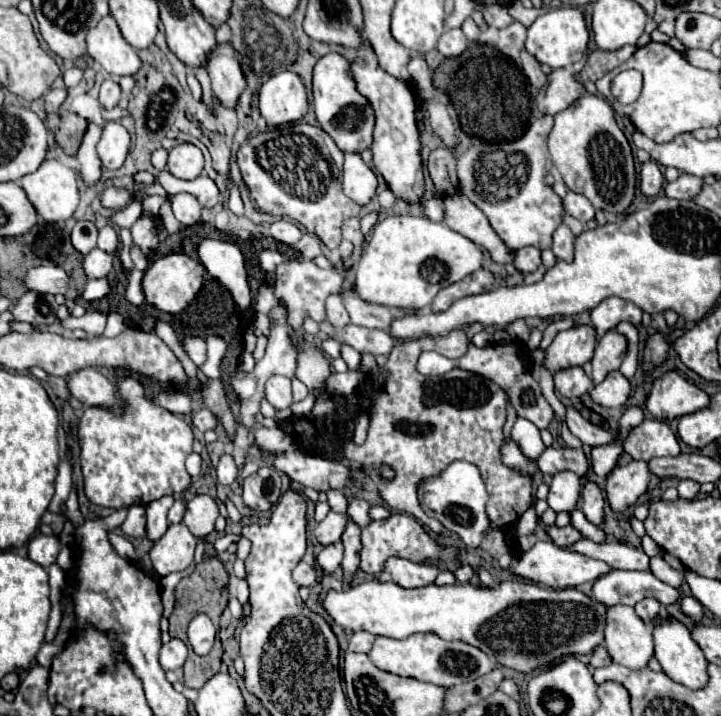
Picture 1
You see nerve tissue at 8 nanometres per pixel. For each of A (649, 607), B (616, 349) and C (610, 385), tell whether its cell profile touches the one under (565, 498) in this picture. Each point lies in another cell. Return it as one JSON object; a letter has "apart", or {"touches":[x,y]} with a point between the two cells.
{"A":"apart","B":"apart","C":"apart"}

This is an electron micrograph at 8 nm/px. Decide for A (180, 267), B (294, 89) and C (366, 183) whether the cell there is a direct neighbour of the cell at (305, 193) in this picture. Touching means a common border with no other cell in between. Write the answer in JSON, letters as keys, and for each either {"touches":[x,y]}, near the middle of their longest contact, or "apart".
{"A":"apart","B":{"touches":[283,123]},"C":{"touches":[342,186]}}

